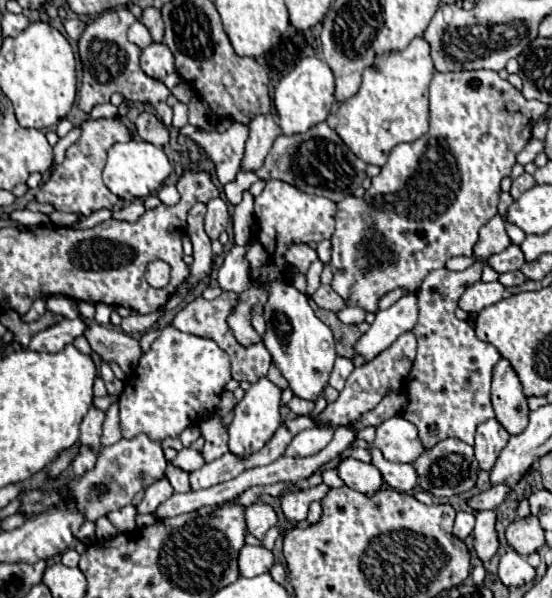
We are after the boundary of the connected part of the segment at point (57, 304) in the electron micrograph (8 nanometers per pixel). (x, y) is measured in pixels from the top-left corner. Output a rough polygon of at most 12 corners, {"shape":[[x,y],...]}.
{"shape":[[50,297],[46,303],[52,313],[78,317],[78,305],[66,297]]}

